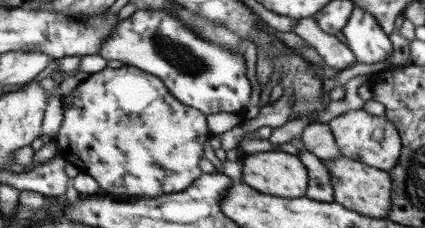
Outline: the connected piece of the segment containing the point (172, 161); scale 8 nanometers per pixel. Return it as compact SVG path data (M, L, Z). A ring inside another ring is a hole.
M123 65L120 68L105 67L96 73L90 73L89 77L76 83L72 93L61 98L63 120L58 135L54 138L57 145L57 156L66 163L74 164L82 173L92 176L102 190L114 192L114 194L130 194L130 196L160 196L160 194L175 193L188 188L201 174L199 167L200 160L203 159L204 146L212 133L207 126L207 116L197 108L188 107L181 104L170 92L162 81L154 75L142 72L139 68Z

